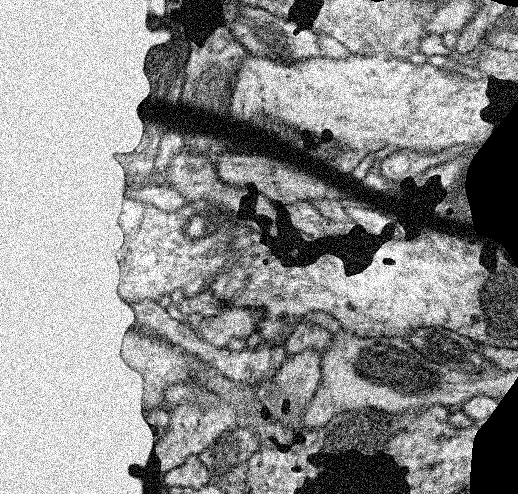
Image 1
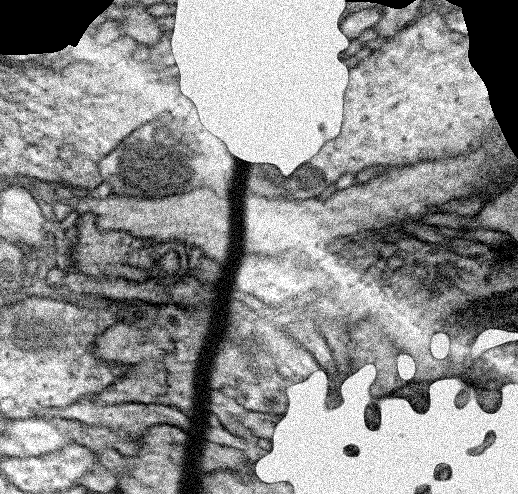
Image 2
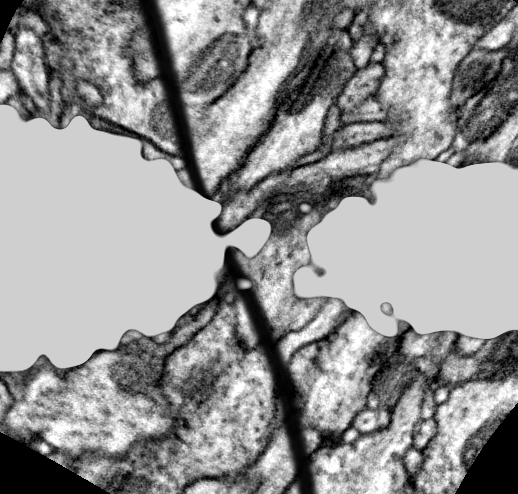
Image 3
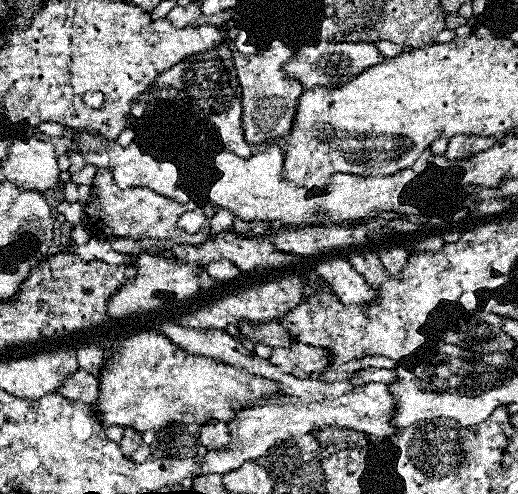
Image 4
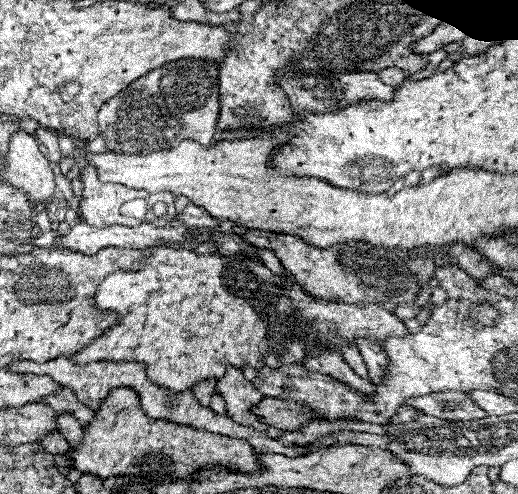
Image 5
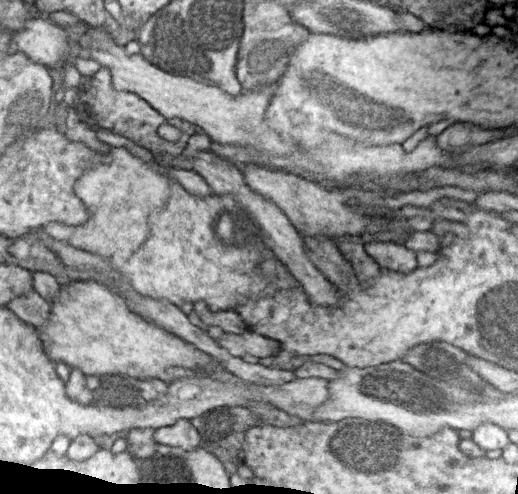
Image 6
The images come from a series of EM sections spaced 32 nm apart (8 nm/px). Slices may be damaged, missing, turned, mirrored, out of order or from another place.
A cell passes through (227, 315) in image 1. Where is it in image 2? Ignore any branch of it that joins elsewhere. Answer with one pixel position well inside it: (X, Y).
(263, 426)

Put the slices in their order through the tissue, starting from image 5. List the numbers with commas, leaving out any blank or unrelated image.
5, 2, 3, 4, 6, 1

